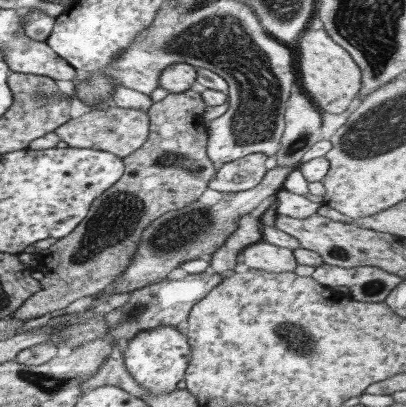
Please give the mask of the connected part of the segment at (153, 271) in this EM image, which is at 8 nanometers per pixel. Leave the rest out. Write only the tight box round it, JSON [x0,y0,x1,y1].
[91,163,299,302]

